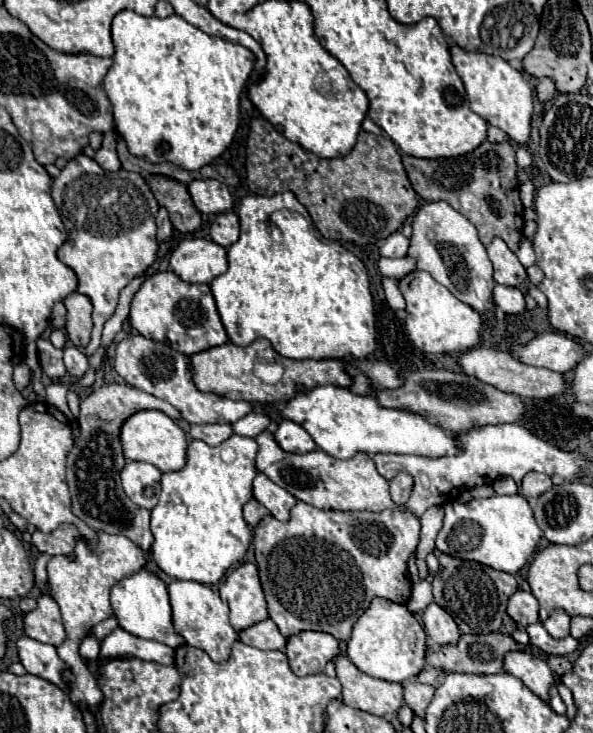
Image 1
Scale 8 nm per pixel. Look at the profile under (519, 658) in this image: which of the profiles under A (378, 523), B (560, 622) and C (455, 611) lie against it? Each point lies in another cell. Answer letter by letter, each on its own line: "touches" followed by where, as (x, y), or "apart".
A: apart
B: apart
C: apart

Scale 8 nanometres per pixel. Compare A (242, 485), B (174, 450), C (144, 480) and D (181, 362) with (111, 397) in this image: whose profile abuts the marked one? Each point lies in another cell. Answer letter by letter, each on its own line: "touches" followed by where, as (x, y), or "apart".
A: touches (150, 531)
B: touches (135, 412)
C: touches (126, 493)
D: touches (158, 398)

